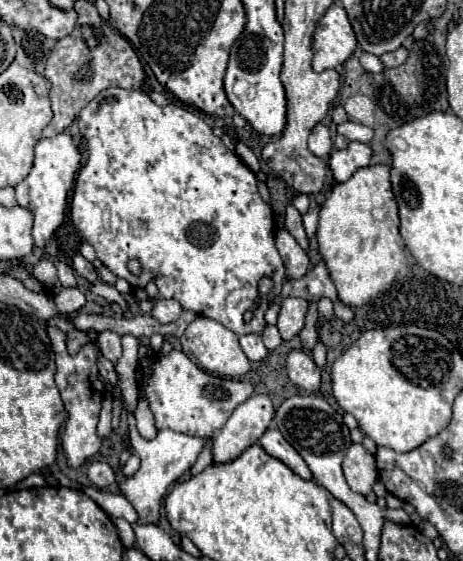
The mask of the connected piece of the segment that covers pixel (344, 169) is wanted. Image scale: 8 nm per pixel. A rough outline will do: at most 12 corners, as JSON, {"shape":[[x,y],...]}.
{"shape":[[351,141],[333,151],[329,167],[335,181],[347,181],[371,161],[367,143]]}

